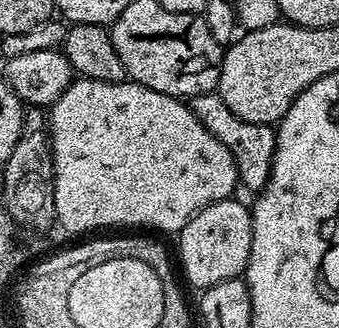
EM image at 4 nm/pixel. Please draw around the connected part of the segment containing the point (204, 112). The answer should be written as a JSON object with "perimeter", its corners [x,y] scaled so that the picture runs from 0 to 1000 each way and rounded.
{"perimeter":[[[643,277],[608,280],[590,293],[560,296],[558,326],[563,341],[652,433],[667,445],[705,518],[705,558],[735,567],[755,591],[788,567],[788,549],[799,540],[799,509],[811,491],[811,409],[814,393],[796,378],[761,378],[758,372],[723,372],[723,360],[699,360],[676,323],[646,296]]]}

